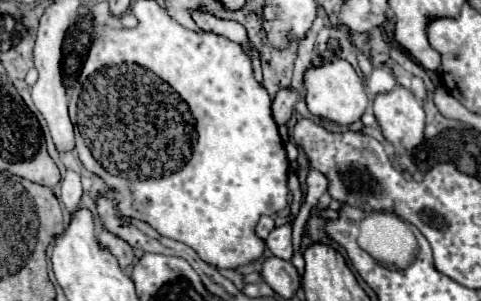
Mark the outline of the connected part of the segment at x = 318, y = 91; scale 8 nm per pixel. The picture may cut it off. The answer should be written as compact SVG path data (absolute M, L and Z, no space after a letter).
M323 57L319 65L309 65L303 73L303 87L309 111L317 117L331 119L339 125L351 125L353 121L357 121L369 105L361 77L353 69L353 65L341 57L335 59Z

